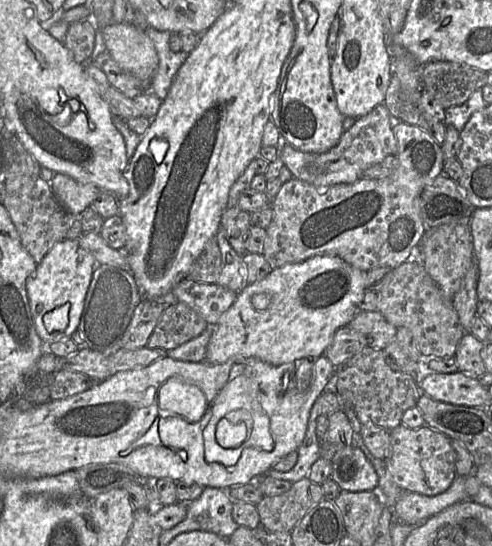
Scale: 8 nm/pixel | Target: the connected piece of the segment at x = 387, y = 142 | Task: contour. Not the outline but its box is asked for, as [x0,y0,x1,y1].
[280,103,397,187]

